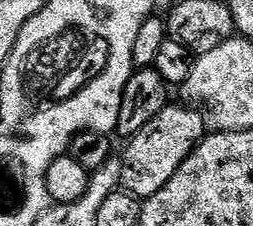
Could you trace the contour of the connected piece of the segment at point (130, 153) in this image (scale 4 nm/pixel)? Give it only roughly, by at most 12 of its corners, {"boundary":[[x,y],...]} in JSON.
{"boundary":[[166,105],[120,154],[120,188],[163,191],[207,136],[207,117]]}

